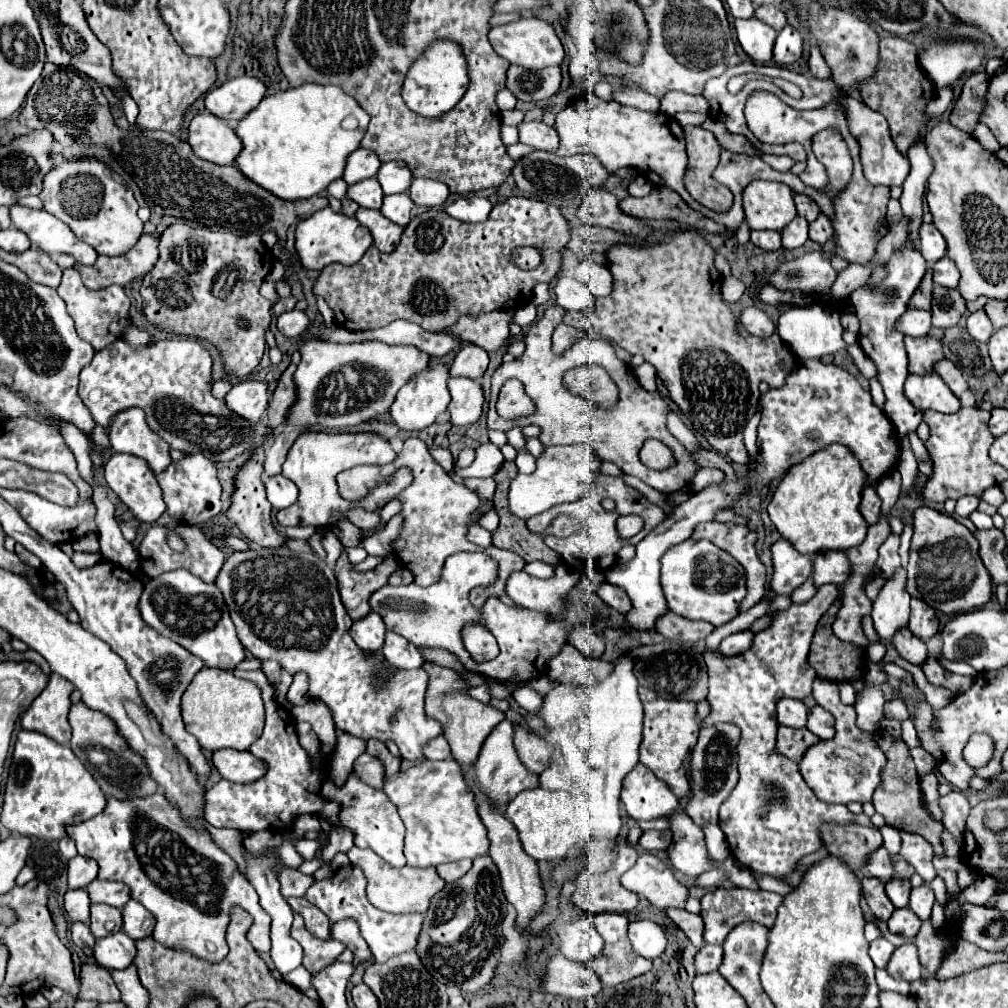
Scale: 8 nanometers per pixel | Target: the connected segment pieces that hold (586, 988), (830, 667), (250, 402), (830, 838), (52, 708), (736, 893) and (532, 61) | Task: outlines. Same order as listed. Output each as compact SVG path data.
M556 954L546 964L542 990L580 1000L580 998L594 998L596 994L600 994L602 982L590 966L572 962Z
M836 600L828 612L820 618L808 662L816 670L818 678L832 682L852 682L862 678L864 674L864 654L832 634L832 620L840 608L840 600Z
M240 382L226 394L226 406L236 416L248 420L252 426L262 420L268 406L268 388L264 382Z
M824 826L824 846L834 856L844 858L852 870L860 870L868 856L882 846L882 836L866 826Z
M50 674L50 682L44 688L44 692L22 714L20 718L22 728L46 734L48 738L60 744L68 744L70 726L66 716L68 716L72 690L74 686L66 682L66 678L60 678L58 674Z
M730 888L730 890L708 892L700 902L702 902L700 916L704 918L704 940L708 944L722 944L724 938L728 936L728 932L746 920L760 922L766 928L772 928L772 924L776 920L776 908L780 906L782 896L774 894L774 892L766 892L766 890L752 892L746 888Z
M520 18L516 22L510 22L504 26L494 26L494 28L490 28L488 38L498 56L506 58L510 64L516 64L516 66L522 66L528 70L558 66L564 58L562 44L560 44L554 28L540 18Z

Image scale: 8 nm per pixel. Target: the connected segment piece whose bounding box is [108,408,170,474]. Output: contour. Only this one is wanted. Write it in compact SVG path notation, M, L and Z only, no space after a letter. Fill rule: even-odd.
M140 408L118 412L108 426L108 438L114 452L144 458L156 474L170 462L170 446L148 428L144 410Z

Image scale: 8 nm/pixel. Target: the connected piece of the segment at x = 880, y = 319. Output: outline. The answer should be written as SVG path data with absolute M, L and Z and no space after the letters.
M906 242L890 260L888 260L888 276L882 282L882 286L876 292L870 292L866 286L854 290L850 294L850 302L856 308L856 314L860 318L860 336L858 342L862 350L874 360L878 368L878 380L884 388L886 402L884 410L888 418L892 418L892 424L896 426L896 432L900 438L908 438L908 432L916 430L918 424L922 422L922 412L912 406L912 402L904 394L904 380L908 376L908 356L904 350L904 334L896 330L898 318L906 312L906 304L912 298L914 290L918 288L924 272L926 272L926 260L918 250Z

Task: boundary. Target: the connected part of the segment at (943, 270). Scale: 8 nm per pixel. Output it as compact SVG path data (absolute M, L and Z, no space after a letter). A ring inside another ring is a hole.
M944 256L936 264L932 264L932 270L934 270L934 282L938 286L946 286L946 288L956 288L958 286L960 274L956 270L956 264L948 256Z

